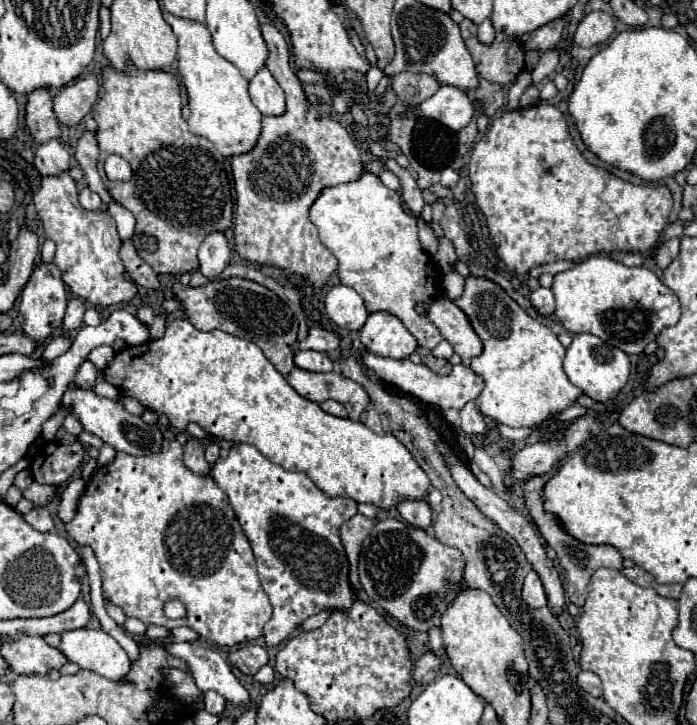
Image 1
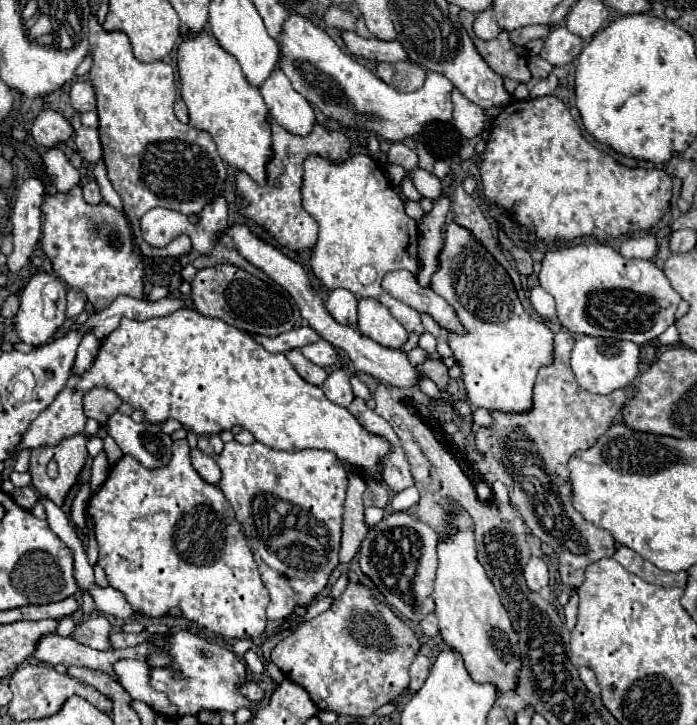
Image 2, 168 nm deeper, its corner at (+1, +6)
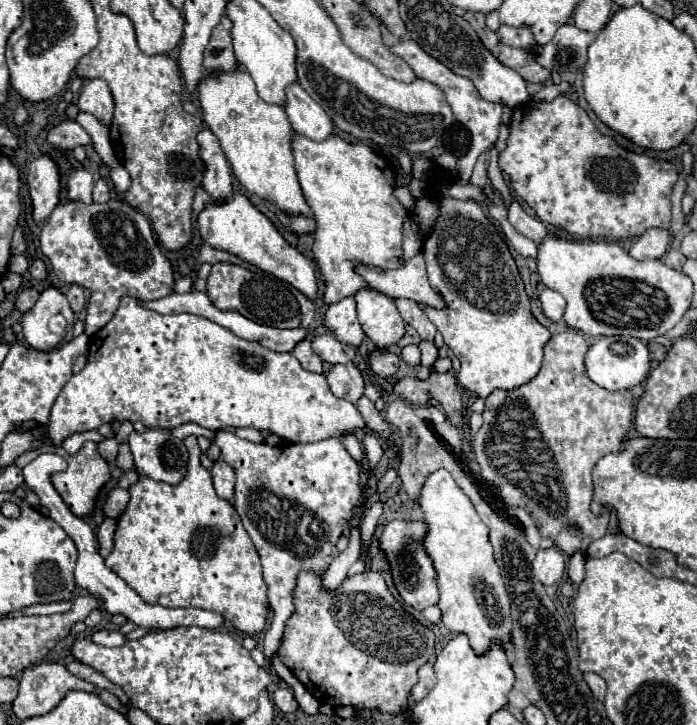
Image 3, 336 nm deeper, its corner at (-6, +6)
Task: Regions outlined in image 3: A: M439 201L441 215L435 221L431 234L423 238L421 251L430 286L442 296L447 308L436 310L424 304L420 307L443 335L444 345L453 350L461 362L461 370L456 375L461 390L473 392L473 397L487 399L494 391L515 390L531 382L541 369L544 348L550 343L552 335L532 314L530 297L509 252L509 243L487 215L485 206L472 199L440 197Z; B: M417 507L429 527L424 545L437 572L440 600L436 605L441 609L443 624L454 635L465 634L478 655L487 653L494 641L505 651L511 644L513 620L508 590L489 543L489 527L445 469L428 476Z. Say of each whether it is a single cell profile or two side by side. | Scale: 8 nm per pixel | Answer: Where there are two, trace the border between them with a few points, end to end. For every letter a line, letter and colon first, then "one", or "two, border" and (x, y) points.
A: one
B: one

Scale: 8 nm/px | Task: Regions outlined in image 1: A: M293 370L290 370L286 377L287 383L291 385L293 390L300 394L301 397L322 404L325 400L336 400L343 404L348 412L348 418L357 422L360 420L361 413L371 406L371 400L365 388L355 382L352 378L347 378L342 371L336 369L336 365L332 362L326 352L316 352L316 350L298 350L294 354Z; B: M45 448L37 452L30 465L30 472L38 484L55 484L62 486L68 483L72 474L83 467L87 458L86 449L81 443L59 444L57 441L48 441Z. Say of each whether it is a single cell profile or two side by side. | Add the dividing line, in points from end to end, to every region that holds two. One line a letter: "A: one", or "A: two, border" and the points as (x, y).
A: two, border (295, 367), (320, 372), (335, 369)
B: one

